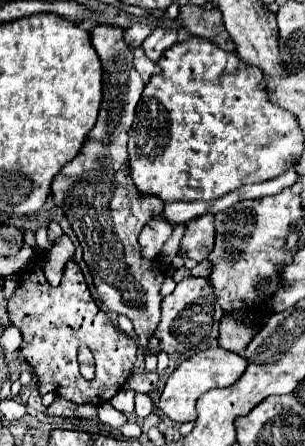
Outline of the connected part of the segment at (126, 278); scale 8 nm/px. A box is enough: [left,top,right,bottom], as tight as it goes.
[52,25,164,371]

